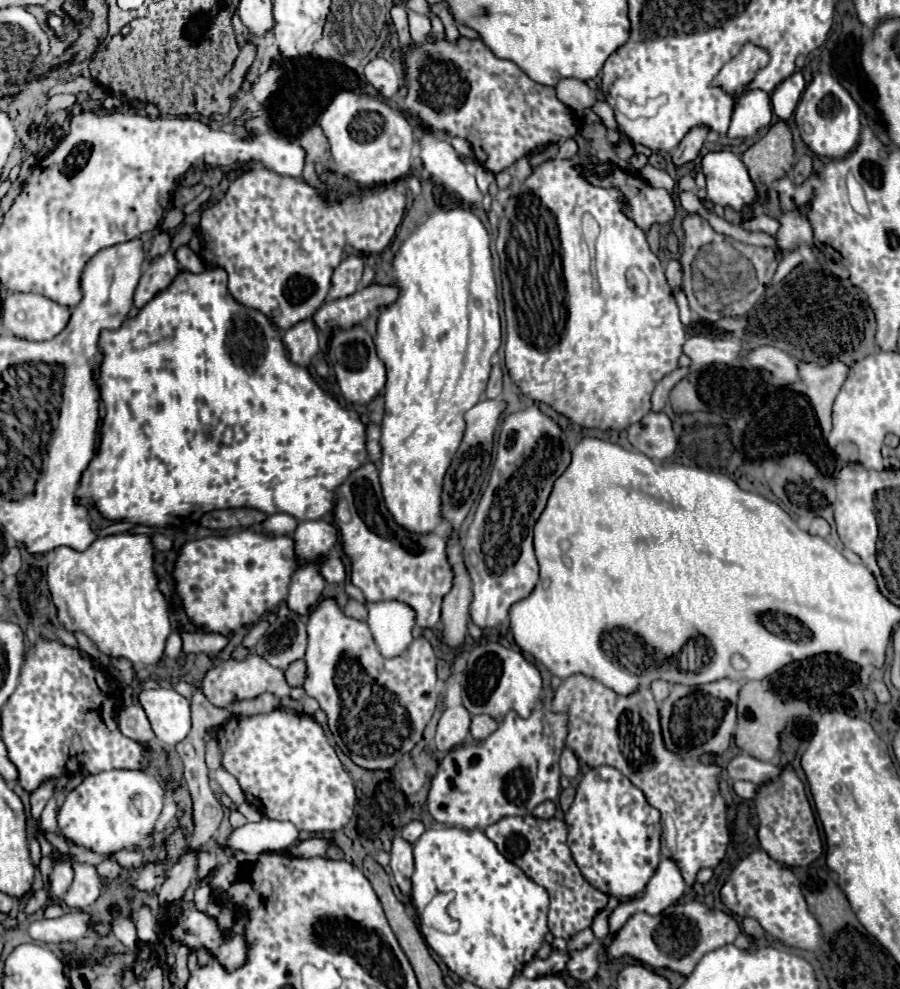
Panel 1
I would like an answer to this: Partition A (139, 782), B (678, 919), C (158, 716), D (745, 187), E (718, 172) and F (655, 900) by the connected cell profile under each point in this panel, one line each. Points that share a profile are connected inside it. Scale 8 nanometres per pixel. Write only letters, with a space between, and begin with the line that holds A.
A
B
C
D E
F

